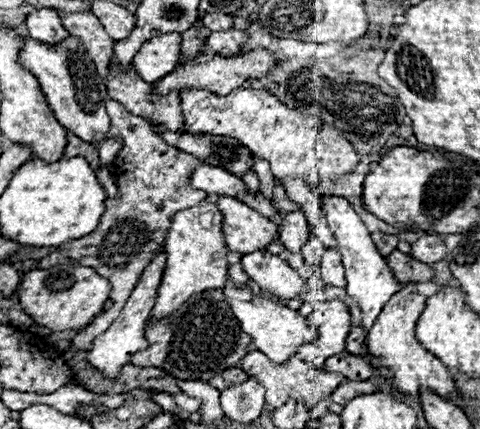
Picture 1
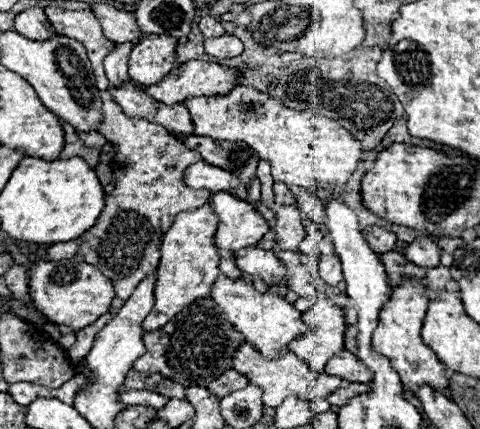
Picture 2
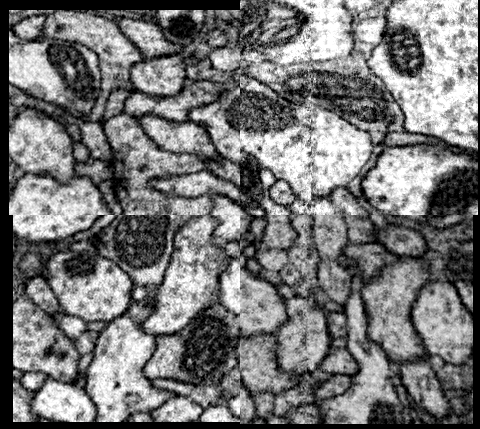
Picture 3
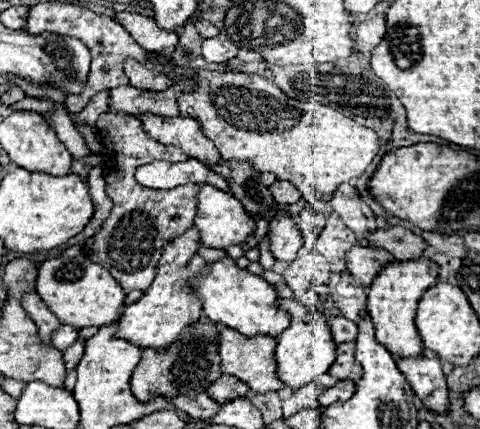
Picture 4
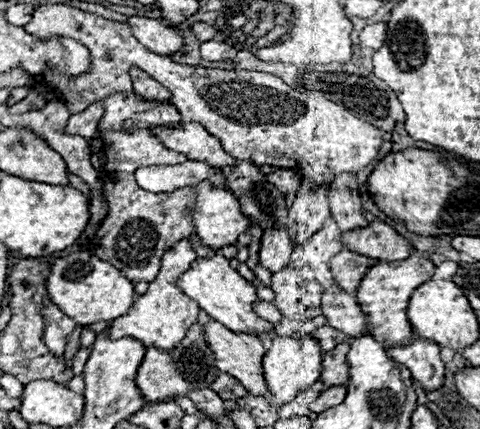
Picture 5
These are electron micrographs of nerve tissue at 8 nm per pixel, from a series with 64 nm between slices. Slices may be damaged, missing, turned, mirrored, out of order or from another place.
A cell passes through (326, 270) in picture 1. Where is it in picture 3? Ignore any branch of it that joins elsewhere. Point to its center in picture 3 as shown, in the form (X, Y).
(336, 280)

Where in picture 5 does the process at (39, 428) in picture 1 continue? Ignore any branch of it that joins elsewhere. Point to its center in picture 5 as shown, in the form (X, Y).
(44, 402)

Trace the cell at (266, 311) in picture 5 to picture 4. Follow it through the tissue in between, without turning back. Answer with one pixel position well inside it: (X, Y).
(300, 360)

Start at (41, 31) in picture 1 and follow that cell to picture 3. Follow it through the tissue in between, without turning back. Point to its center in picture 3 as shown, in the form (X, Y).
(31, 29)

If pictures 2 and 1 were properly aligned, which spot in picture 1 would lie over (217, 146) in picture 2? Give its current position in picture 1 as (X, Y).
(213, 147)

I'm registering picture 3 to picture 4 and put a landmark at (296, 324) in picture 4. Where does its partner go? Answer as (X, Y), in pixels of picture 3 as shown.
(289, 318)

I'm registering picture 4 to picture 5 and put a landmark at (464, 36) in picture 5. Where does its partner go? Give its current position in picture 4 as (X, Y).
(457, 28)

